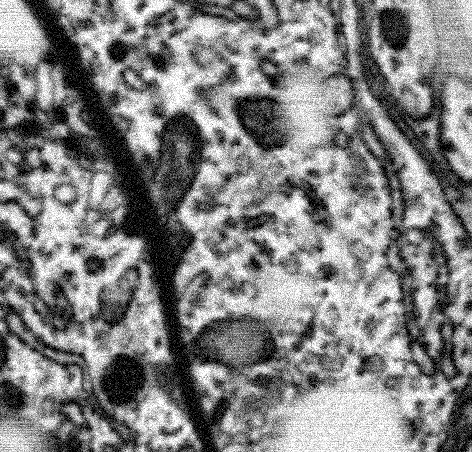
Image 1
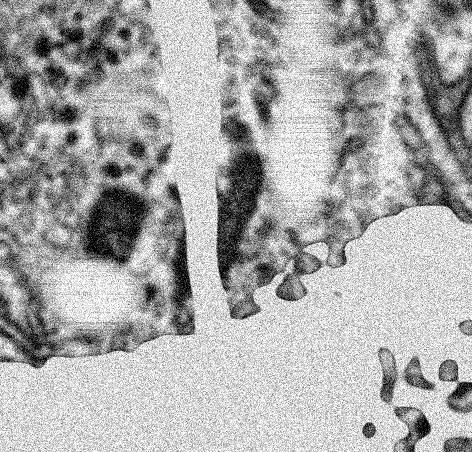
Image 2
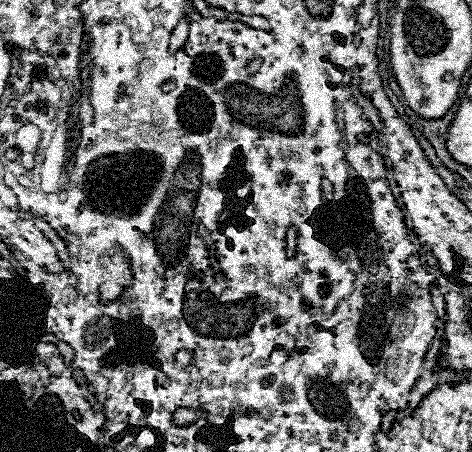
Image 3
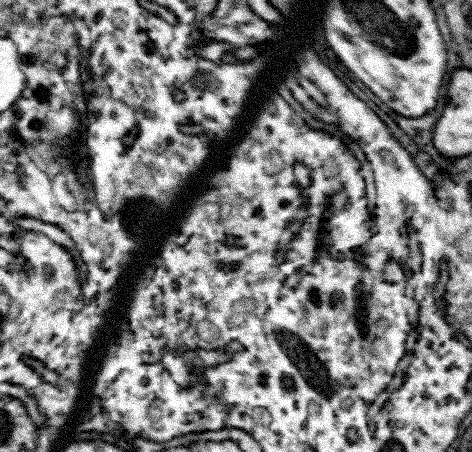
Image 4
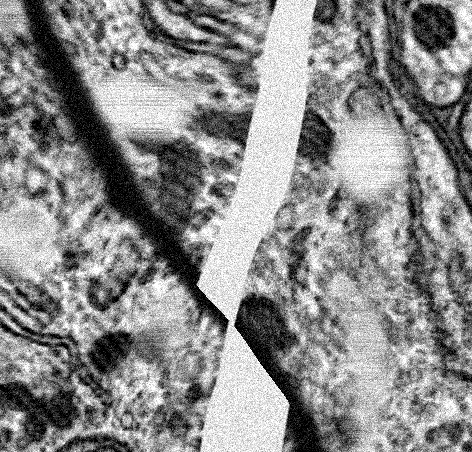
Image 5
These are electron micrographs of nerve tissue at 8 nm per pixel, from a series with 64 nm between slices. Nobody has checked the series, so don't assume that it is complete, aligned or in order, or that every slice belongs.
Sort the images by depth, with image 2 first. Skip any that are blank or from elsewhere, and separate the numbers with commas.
2, 1, 5, 3, 4

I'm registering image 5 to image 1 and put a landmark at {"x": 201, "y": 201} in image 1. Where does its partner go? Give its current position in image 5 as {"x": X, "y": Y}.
{"x": 211, "y": 208}

